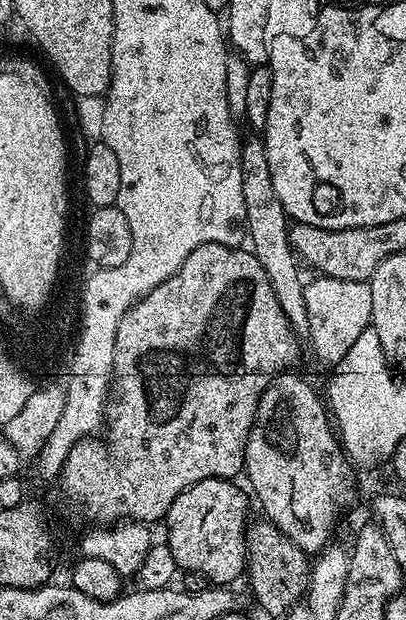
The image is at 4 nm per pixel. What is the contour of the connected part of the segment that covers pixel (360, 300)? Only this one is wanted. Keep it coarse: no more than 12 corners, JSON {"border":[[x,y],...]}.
{"border":[[369,281],[303,287],[308,341],[326,367],[371,328]]}

